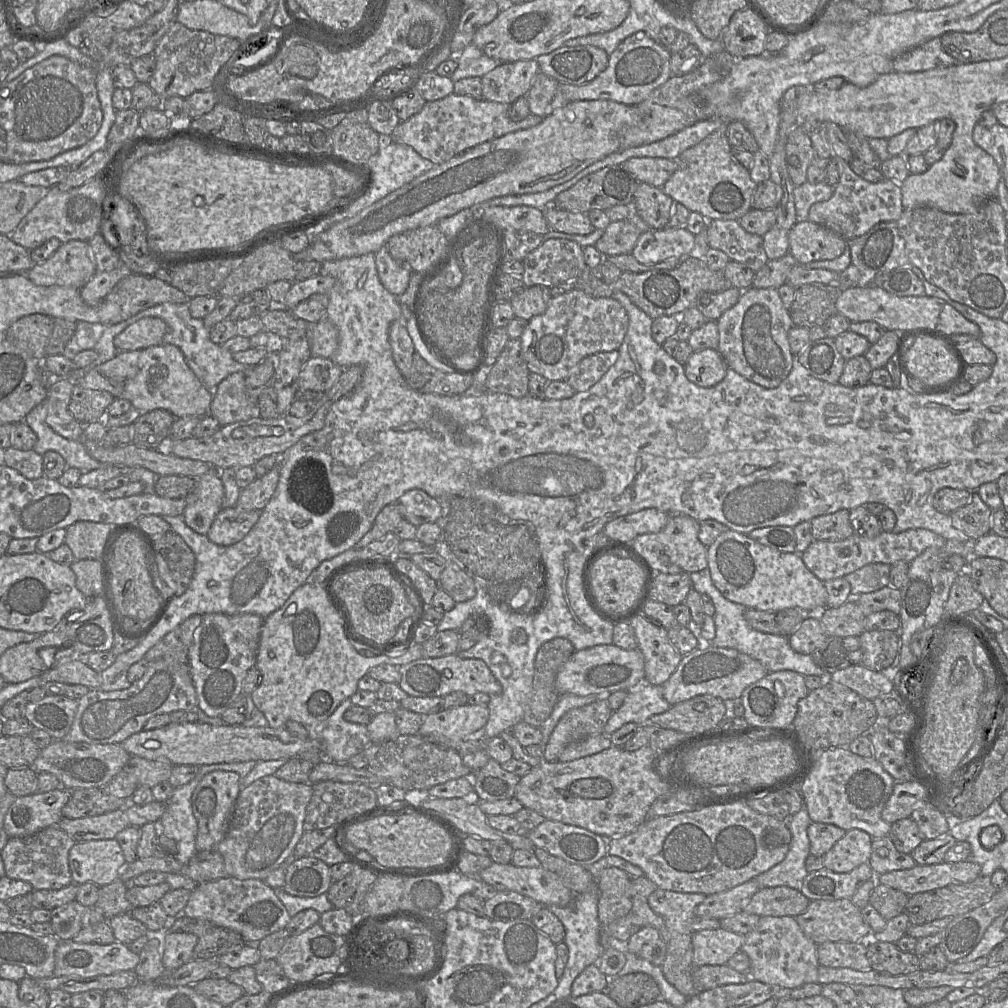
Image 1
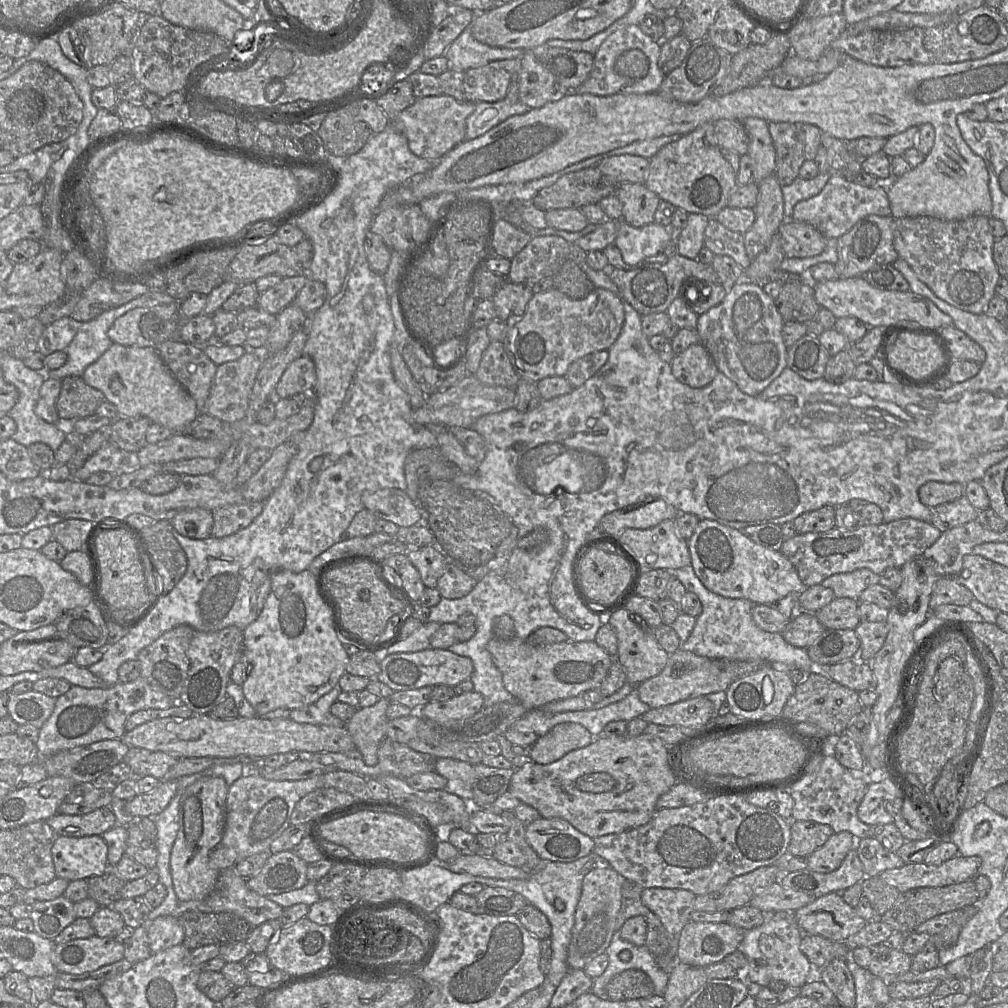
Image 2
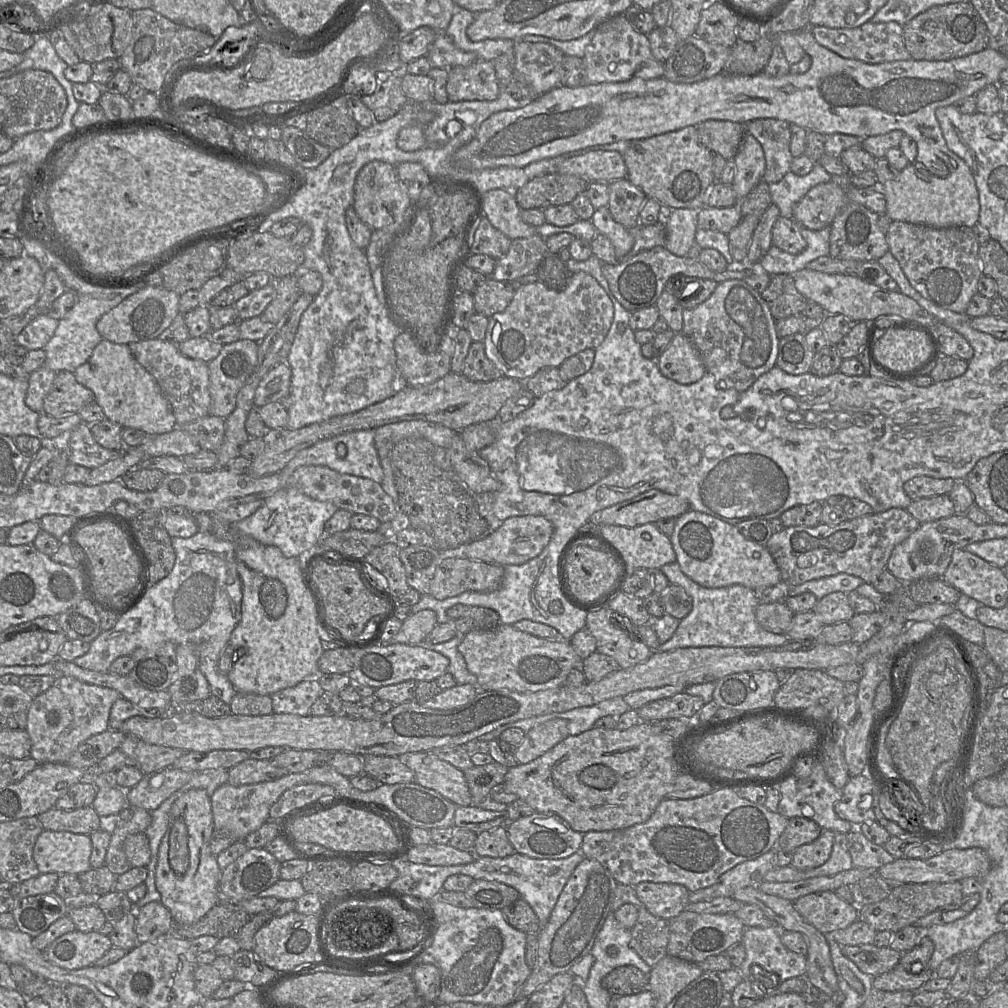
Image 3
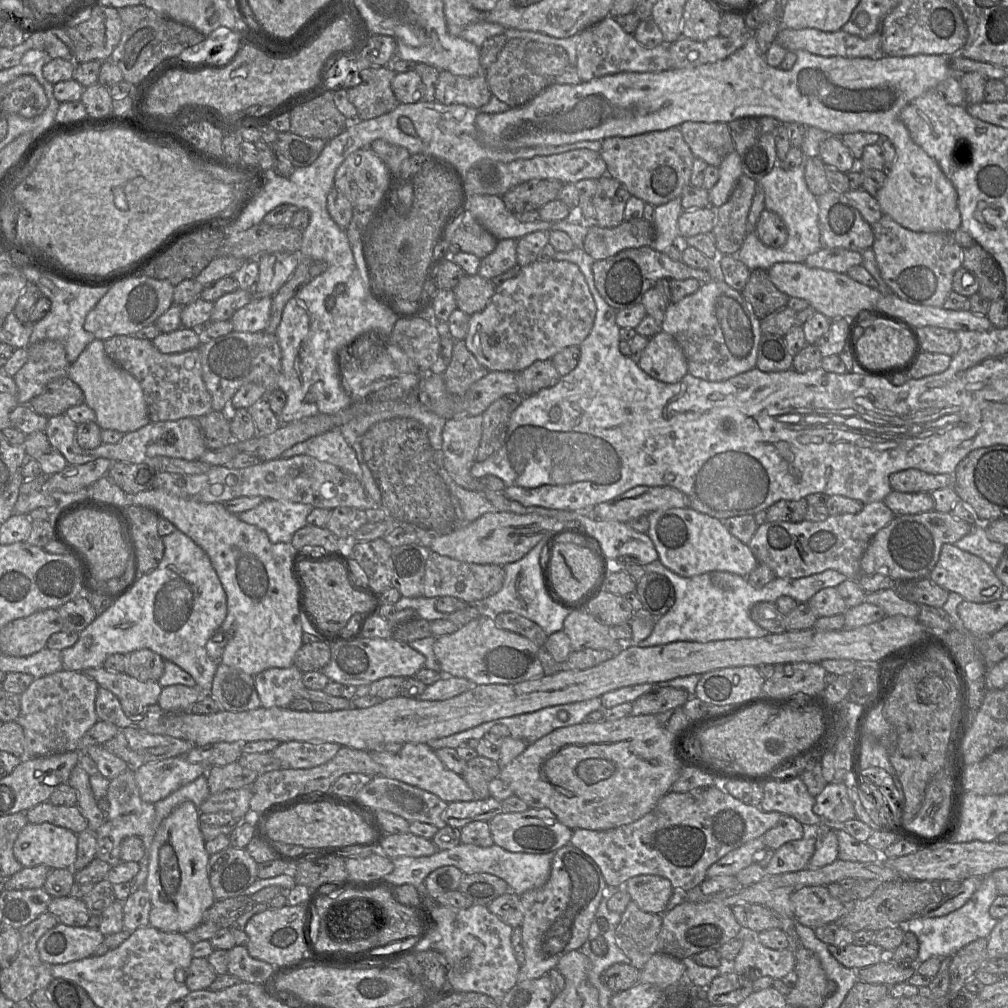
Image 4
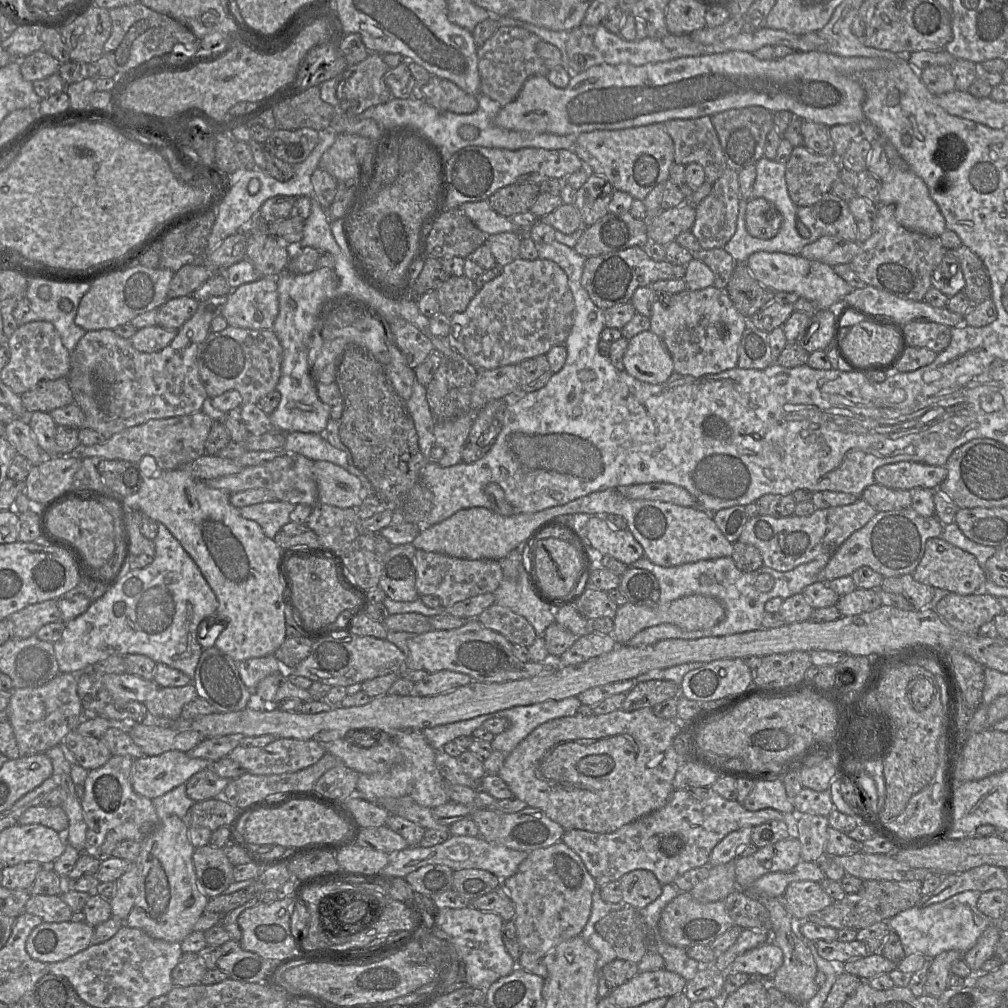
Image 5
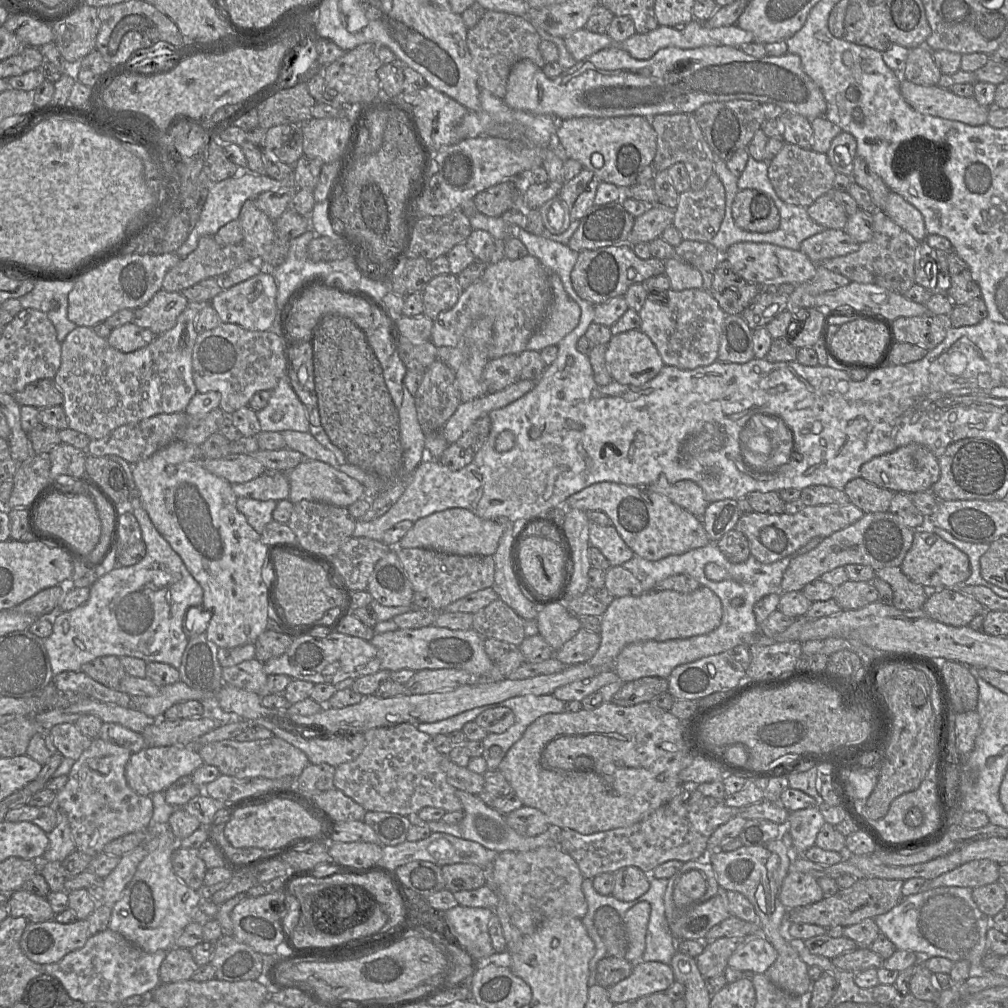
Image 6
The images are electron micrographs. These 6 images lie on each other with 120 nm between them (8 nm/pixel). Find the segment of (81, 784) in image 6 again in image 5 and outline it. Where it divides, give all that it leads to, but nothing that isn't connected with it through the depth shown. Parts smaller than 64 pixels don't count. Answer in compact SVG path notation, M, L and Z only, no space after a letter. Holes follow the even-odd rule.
M112 755L103 766L88 770L84 781L81 799L87 825L84 853L99 861L112 857L114 848L124 840L143 842L158 825L153 799L137 794L131 785L133 761L130 756Z

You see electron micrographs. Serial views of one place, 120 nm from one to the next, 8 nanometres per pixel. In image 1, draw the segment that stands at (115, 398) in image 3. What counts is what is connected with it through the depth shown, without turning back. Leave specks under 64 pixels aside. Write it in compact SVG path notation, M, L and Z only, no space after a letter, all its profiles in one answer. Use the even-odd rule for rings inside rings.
M164 342L145 349L119 351L112 359L87 372L84 378L85 387L105 390L115 398L126 399L135 409L167 410L176 418L205 415L213 397L191 370L181 349Z

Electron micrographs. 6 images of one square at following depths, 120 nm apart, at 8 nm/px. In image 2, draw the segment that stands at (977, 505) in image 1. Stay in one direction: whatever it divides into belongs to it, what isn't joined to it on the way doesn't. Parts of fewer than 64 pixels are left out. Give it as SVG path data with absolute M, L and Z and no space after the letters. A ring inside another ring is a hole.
M964 495L931 508L933 508L933 518L930 523L941 532L975 520L978 514L978 510Z

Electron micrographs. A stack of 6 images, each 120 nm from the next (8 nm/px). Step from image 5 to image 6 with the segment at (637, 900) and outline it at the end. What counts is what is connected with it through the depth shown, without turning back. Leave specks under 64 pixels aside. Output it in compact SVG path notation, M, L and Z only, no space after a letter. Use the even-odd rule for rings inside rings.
M623 867L612 874L614 887L611 896L619 901L634 901L645 894L650 887L645 873L637 867Z

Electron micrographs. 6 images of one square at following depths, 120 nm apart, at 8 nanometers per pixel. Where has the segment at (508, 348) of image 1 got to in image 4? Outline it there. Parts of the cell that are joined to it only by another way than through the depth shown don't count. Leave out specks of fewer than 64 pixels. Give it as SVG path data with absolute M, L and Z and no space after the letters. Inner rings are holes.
M456 341L451 361L442 376L452 395L463 396L475 382L488 373L467 349L464 341Z

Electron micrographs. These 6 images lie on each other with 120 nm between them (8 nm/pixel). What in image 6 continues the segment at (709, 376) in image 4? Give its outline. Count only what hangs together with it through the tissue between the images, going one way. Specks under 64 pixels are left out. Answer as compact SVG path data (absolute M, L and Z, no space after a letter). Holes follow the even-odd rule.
M704 289L668 290L662 294L666 301L648 295L642 309L639 330L656 346L663 363L679 369L692 370L718 361L721 330L726 313L713 296Z

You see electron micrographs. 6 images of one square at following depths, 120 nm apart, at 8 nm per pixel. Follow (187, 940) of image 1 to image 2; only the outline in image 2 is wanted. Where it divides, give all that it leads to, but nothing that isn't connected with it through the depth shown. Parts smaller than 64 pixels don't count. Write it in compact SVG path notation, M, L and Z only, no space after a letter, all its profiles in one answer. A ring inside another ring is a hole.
M158 916L148 922L148 938L152 954L179 945L184 940L184 929L177 916Z

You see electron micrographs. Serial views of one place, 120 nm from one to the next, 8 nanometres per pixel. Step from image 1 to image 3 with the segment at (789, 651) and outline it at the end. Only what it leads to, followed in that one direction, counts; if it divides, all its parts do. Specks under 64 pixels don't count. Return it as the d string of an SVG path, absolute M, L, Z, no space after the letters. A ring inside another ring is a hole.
M677 562L660 568L670 583L680 585L691 596L693 608L680 620L673 636L662 643L656 651L672 651L688 647L778 647L786 644L786 634L765 630L756 620L755 609L760 604L756 591L743 585L722 588L707 588L690 579Z

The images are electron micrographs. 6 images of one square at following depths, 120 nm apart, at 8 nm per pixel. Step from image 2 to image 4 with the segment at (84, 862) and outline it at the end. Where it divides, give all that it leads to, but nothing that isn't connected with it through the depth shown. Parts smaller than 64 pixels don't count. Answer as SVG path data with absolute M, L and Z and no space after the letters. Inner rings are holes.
M28 823L20 831L13 852L23 867L43 865L72 870L77 842L77 834L66 828L51 823Z

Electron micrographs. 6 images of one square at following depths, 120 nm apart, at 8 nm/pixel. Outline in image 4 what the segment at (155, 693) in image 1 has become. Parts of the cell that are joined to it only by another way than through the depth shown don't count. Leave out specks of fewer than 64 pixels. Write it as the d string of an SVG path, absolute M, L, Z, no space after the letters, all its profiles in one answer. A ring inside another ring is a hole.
M62 669L35 679L20 695L21 710L17 723L25 736L25 756L44 757L79 751L83 735L99 720L95 700L99 685L83 672Z

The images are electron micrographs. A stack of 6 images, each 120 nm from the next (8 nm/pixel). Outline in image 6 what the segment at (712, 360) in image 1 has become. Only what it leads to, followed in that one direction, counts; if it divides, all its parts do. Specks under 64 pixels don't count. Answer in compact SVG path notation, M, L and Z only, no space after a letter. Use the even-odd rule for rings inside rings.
M639 329L612 336L605 361L613 381L636 387L656 377L665 365L651 339Z

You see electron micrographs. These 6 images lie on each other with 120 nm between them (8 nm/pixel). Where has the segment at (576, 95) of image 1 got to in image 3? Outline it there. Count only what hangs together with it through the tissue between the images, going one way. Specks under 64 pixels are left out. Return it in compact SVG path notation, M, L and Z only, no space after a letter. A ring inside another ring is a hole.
M624 15L609 18L594 29L582 59L586 84L625 82L636 78L654 79L663 77L665 72L665 63L652 55L647 35L637 32Z

